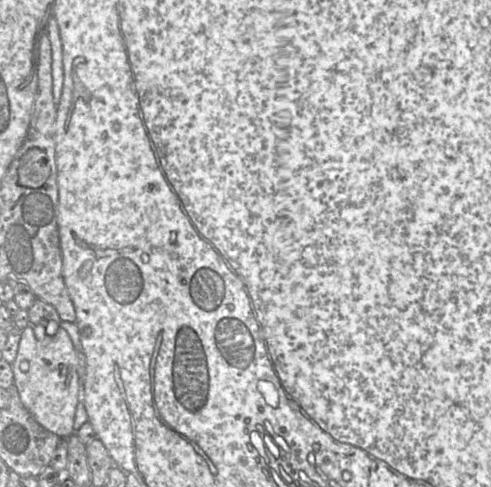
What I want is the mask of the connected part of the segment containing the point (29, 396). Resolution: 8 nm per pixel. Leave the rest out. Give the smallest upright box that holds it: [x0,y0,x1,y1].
[12,320,82,438]

